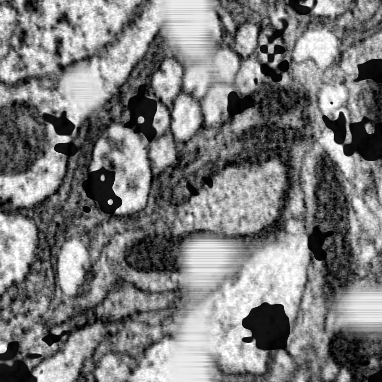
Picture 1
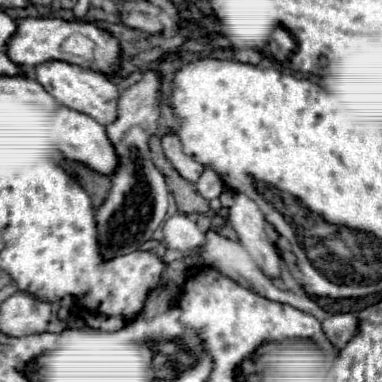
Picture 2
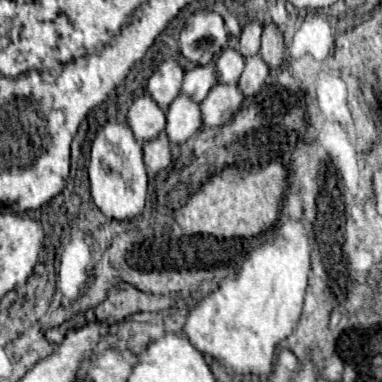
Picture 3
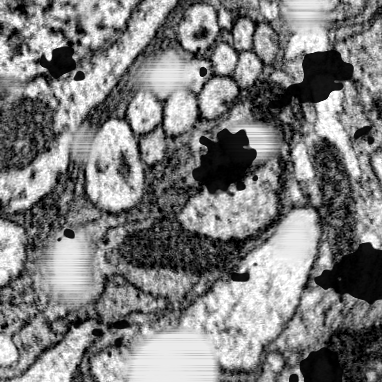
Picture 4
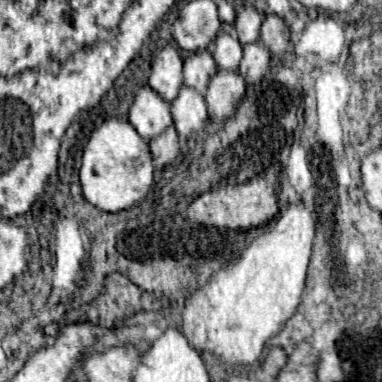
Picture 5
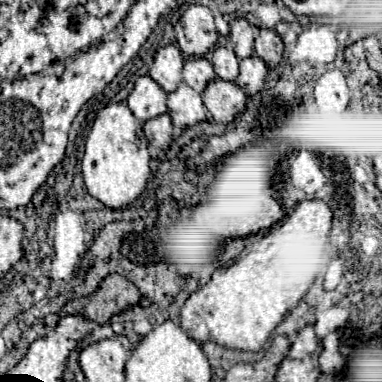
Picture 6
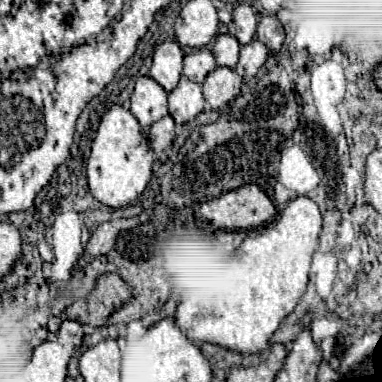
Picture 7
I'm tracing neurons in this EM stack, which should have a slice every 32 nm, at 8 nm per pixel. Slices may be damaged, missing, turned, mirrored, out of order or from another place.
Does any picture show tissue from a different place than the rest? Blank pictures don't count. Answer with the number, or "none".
2

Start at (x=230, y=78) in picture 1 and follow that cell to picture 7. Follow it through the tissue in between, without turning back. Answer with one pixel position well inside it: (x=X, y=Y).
(x=226, y=50)

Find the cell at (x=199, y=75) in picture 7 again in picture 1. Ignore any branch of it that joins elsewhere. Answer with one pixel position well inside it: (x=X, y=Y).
(x=198, y=78)

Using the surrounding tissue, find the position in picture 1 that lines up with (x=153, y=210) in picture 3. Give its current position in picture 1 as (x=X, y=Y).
(x=156, y=205)

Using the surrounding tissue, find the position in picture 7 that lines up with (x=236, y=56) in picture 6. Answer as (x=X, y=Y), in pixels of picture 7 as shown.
(x=238, y=45)

